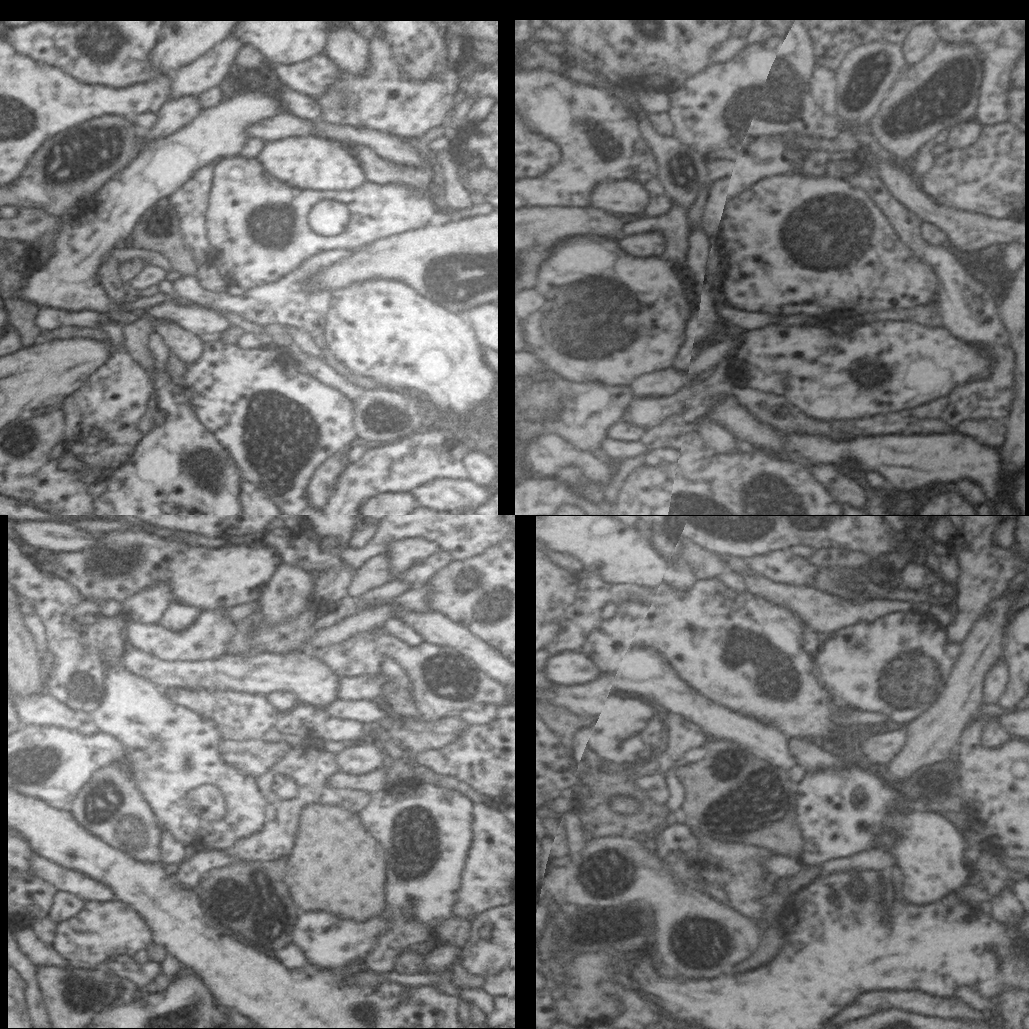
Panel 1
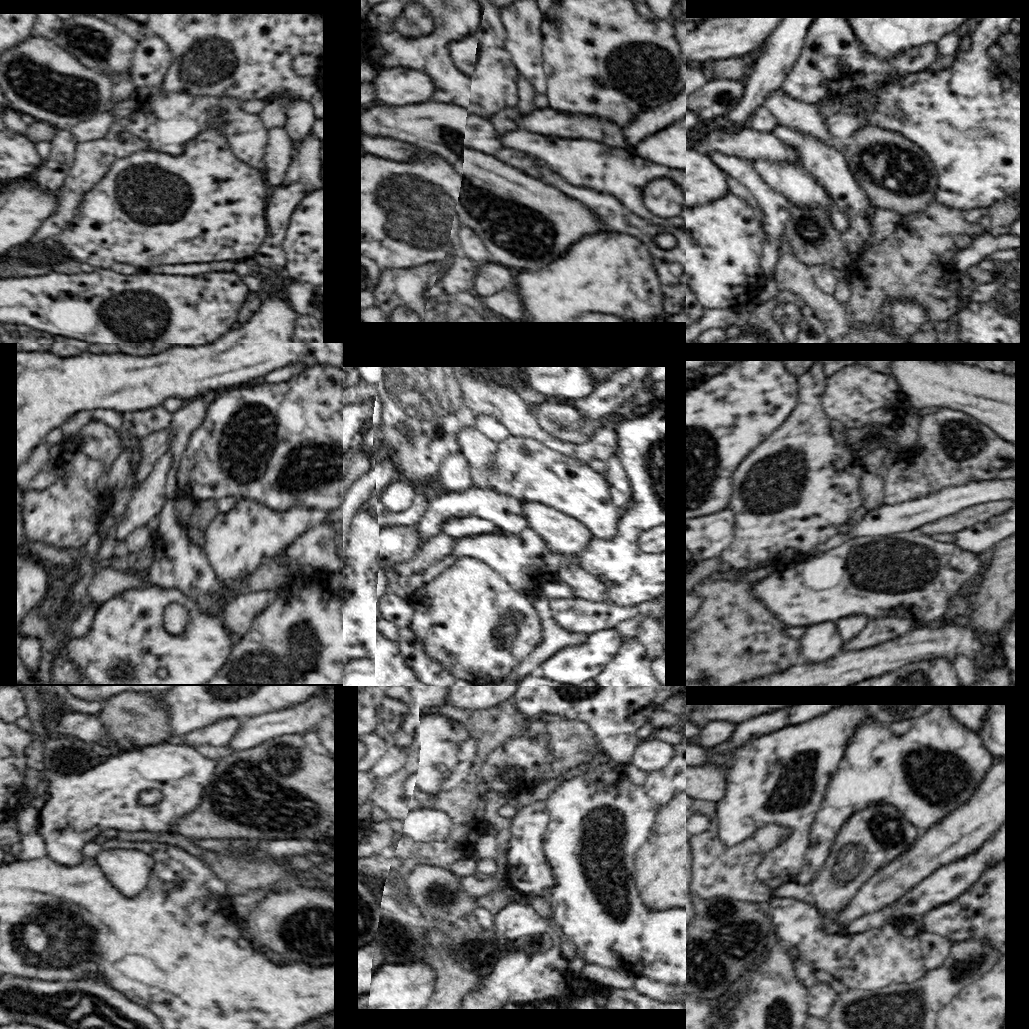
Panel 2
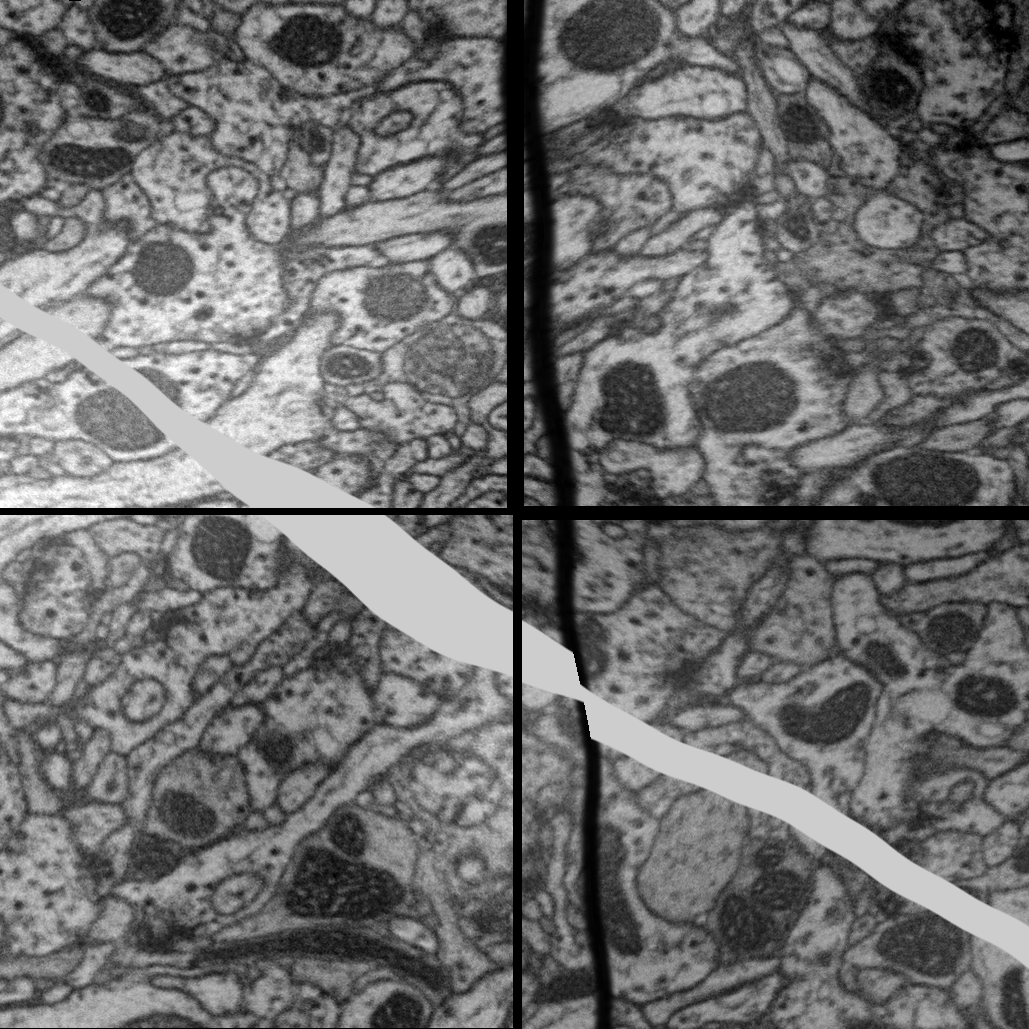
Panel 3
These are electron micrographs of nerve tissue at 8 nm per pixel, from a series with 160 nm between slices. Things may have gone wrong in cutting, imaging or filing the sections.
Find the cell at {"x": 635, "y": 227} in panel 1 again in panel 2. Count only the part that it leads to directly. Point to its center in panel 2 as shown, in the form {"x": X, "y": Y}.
{"x": 300, "y": 120}

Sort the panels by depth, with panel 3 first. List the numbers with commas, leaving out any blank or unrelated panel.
3, 2, 1

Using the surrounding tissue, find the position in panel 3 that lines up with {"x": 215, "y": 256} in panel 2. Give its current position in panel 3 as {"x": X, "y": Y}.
{"x": 222, "y": 334}

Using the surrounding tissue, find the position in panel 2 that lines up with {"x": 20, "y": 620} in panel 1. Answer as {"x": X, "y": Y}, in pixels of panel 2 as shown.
{"x": 981, "y": 619}

